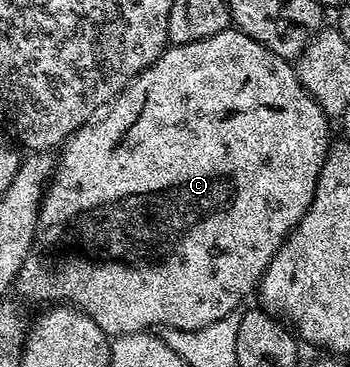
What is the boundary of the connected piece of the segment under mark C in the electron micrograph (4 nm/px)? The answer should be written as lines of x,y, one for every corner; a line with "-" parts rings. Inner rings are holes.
226,27
209,38
175,43
164,49
161,56
115,98
98,121
99,126
96,129
84,127
67,138
61,149
61,165
55,169
51,186
48,189
46,186
42,194
35,237
31,240
31,250
27,252
27,260
23,262
21,270
22,280
27,280
28,291
47,292
51,297
60,297
63,300
60,302
74,307
95,324
100,334
107,336
108,333
108,338
111,339
130,333
159,331
155,329
181,329
185,334
191,335
197,329
208,327
227,314
234,314
244,300
239,293
235,293
235,285
243,285
243,281
231,281
231,277
215,277
215,273
258,273
263,276
259,265
255,265
255,269
251,269
251,265
247,265
247,269
239,269
239,257
235,257
235,253
243,253
243,249
235,249
235,245
243,241
243,225
247,225
247,217
255,217
255,213
263,217
263,205
271,209
271,197
283,197
283,205
291,205
291,217
287,217
287,221
298,225
315,198
319,168
323,166
323,160
329,152
329,118
318,103
303,90
299,74
293,68
292,62
273,55
273,51
261,47
261,43
240,33
238,29

